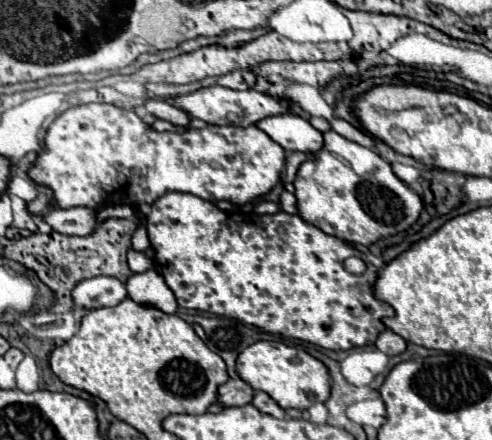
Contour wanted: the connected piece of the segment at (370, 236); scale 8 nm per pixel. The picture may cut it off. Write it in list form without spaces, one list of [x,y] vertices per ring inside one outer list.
[[[336,132],[324,134],[322,150],[310,154],[298,168],[296,180],[298,216],[322,232],[358,244],[372,244],[382,236],[406,230],[422,210],[420,196],[410,190],[374,150],[350,142]]]

